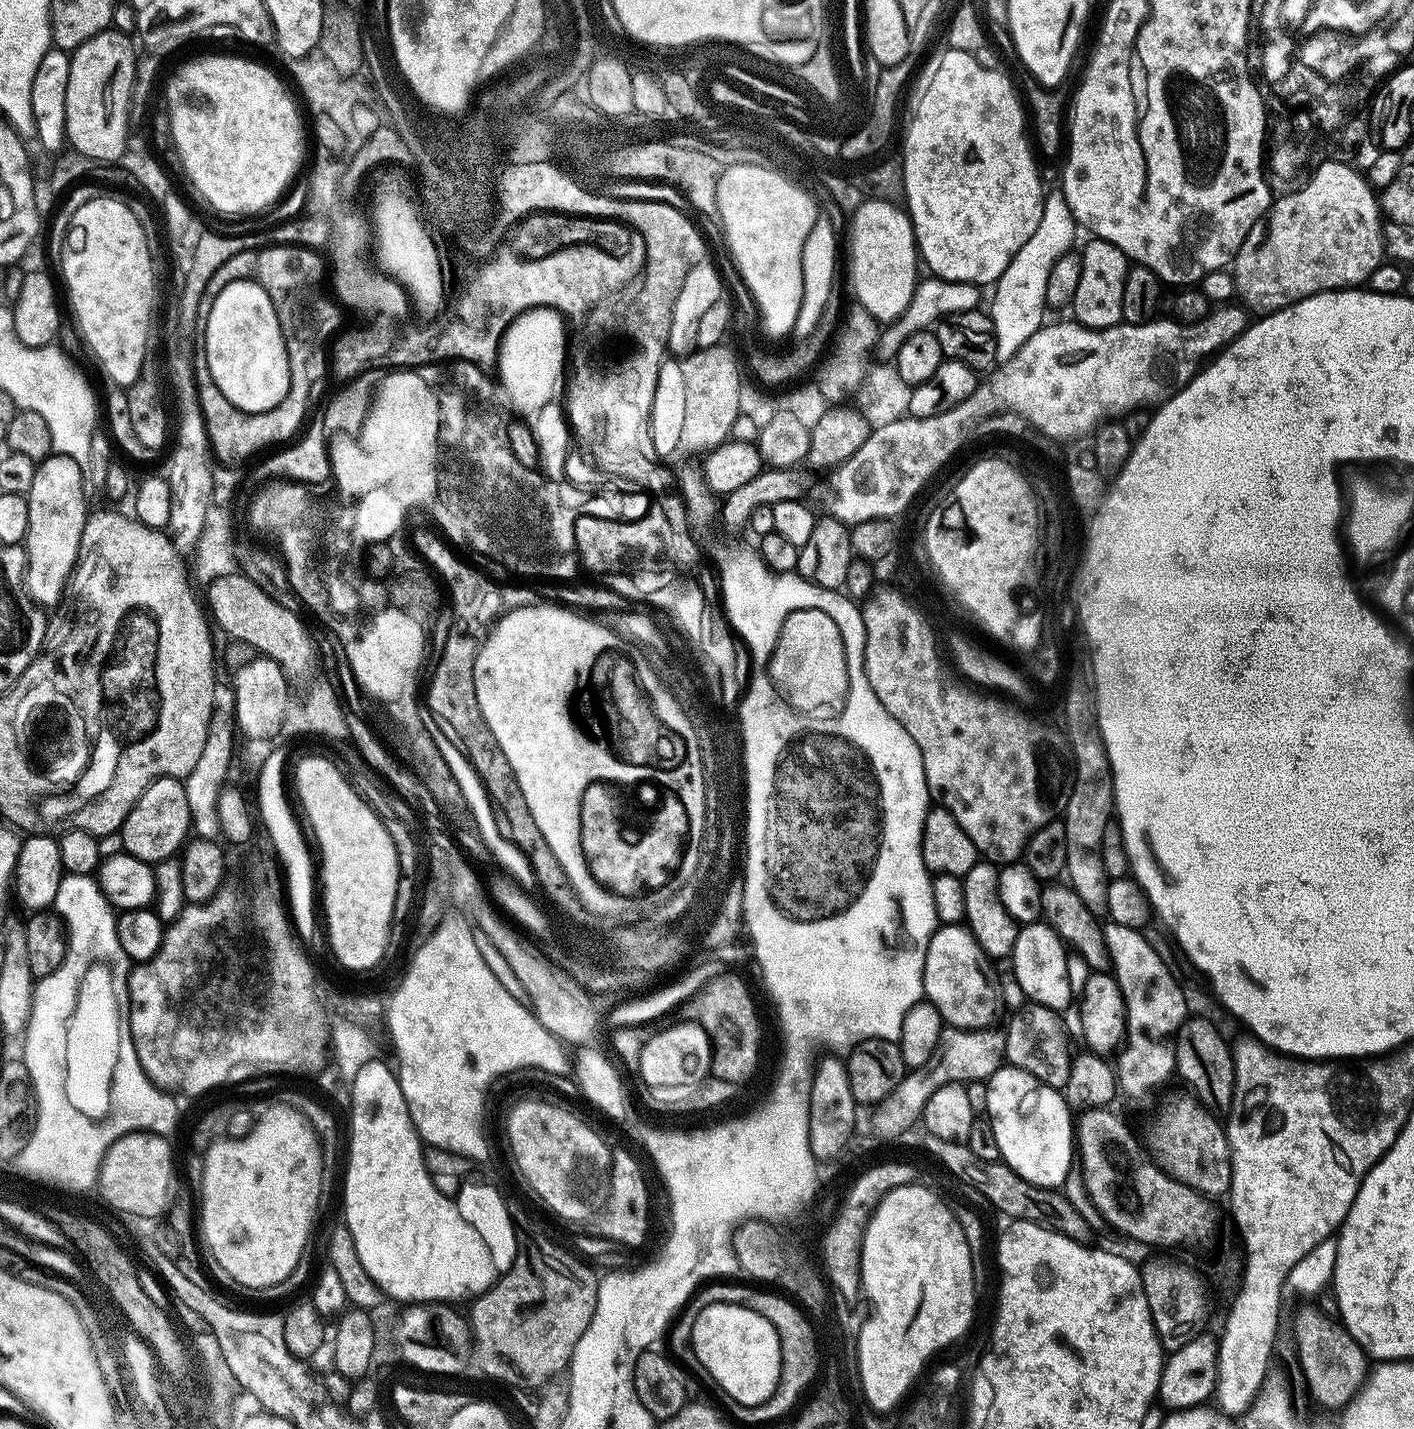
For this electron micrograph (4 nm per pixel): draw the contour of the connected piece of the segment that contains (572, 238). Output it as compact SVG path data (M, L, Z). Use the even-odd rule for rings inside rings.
M537 211L531 215L532 224L525 224L521 220L510 232L512 248L516 251L513 253L525 260L546 258L546 254L554 254L563 248L576 248L580 244L589 244L612 256L625 256L634 246L632 229L615 218L605 218L600 214L569 215L553 211Z

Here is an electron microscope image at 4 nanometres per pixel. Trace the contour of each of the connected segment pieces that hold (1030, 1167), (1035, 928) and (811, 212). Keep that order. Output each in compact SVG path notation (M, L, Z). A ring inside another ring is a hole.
M1011 1066L997 1068L996 1073L988 1077L987 1083L986 1119L994 1130L1000 1160L1026 1178L1026 1182L1034 1182L1034 1186L1059 1189L1068 1171L1074 1168L1074 1112L1068 1108L1063 1091L1042 1083L1026 1070Z
M1037 922L1025 924L1020 928L1010 963L1012 972L1016 975L1017 986L1028 995L1027 999L1031 1003L1057 1010L1064 1010L1068 1003L1073 1003L1074 995L1070 990L1070 982L1067 981L1069 953L1069 949L1051 923Z
M730 165L716 180L715 215L723 231L727 251L744 284L752 293L759 308L759 323L772 336L784 336L793 331L799 307L802 306L802 250L806 236L814 225L818 207L801 185L788 180L781 173L762 166Z

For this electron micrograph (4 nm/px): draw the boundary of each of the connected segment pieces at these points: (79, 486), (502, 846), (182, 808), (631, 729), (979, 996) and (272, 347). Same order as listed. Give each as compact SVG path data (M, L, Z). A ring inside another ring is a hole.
M51 455L36 464L33 485L27 492L28 497L28 533L24 535L23 547L26 549L24 565L24 586L32 600L51 610L60 599L65 599L66 589L70 584L72 569L76 567L78 546L82 542L82 530L90 515L88 500L84 497L86 489L85 469L74 458Z
M419 705L418 716L425 732L432 738L434 746L437 748L439 759L443 765L452 774L453 779L458 784L463 797L467 802L467 806L473 818L474 828L477 828L478 838L483 841L485 848L488 850L491 859L496 860L510 875L515 883L525 890L534 888L536 883L536 875L533 874L533 868L530 866L529 859L526 858L515 843L507 838L502 831L501 823L497 818L496 811L492 807L492 800L485 790L484 783L477 776L477 772L469 764L469 760L465 758L465 754L453 742L452 737L437 722L436 716L427 708L427 705ZM443 759L443 760L442 760ZM532 887L532 888L531 888Z
M159 776L134 802L130 814L126 814L124 825L120 827L118 839L121 840L123 851L128 855L138 858L142 862L153 866L162 860L171 860L183 849L190 836L192 826L192 815L190 814L190 802L186 802L186 790L184 789L184 780L174 776Z
M632 648L628 654L608 654L606 658L612 666L610 676L614 680L614 696L618 700L618 708L620 708L620 712L626 720L626 728L628 728L628 730L620 730L620 748L628 750L622 756L626 756L628 760L634 760L636 756L642 756L642 760L656 760L656 756L658 756L658 758L664 758L662 762L668 762L668 764L676 762L678 758L688 756L688 750L682 750L682 748L686 748L682 742L682 740L688 740L686 734L682 734L675 727L664 725L659 720L658 714L649 707L649 703L643 697L643 689L637 680Z
M946 924L937 927L936 933L930 938L930 946L926 946L926 962L924 963L924 996L927 1003L933 1004L940 1012L940 1017L944 1019L945 1025L953 1028L966 1028L969 1030L988 1030L993 1027L992 1024L996 1020L996 1015L1000 1012L1000 988L996 985L996 976L992 973L992 967L994 967L993 961L982 950L982 946L978 946L978 942L972 936L972 933L968 931L967 927L958 924Z
M255 279L230 282L226 290L214 298L210 306L210 318L206 322L206 359L210 366L210 374L226 394L226 398L238 410L243 412L269 412L282 398L286 398L286 390L290 390L290 362L288 351L282 338L280 319L266 294L264 287Z

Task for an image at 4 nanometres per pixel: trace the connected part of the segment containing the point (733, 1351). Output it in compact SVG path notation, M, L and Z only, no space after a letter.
M715 1304L706 1306L698 1318L694 1318L692 1349L698 1358L701 1369L725 1392L728 1400L736 1400L747 1408L766 1402L774 1394L780 1377L780 1339L770 1322L754 1310L741 1304Z

